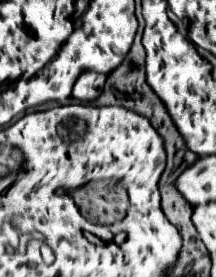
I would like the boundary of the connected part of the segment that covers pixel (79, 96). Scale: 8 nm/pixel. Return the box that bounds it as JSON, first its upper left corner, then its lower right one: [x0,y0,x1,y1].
[72,72,106,102]

